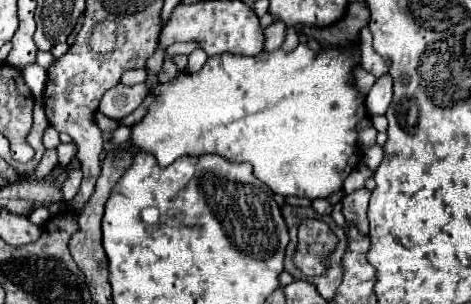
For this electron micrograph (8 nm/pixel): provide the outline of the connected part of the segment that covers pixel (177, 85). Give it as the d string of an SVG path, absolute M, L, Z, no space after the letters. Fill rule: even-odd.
M299 45L297 49L293 49L291 53L285 53L283 49L277 49L273 53L259 53L255 57L237 57L237 55L225 55L225 57L211 57L207 59L205 67L199 73L181 73L177 79L173 79L171 83L163 83L159 85L153 95L157 95L155 103L151 103L149 113L137 123L133 125L133 133L131 133L131 143L137 149L149 151L157 157L161 167L167 167L169 163L173 163L177 157L181 155L201 155L201 153L217 153L229 161L235 163L243 163L249 161L253 165L253 173L259 181L263 181L273 193L279 195L299 195L299 197L307 197L307 199L325 199L331 193L339 191L343 187L343 181L349 173L349 159L355 155L357 149L357 129L355 125L367 115L365 113L365 95L361 95L357 89L351 87L351 69L359 63L359 53L351 53L351 51L339 51L339 49L321 49L321 53L311 51L307 45Z

